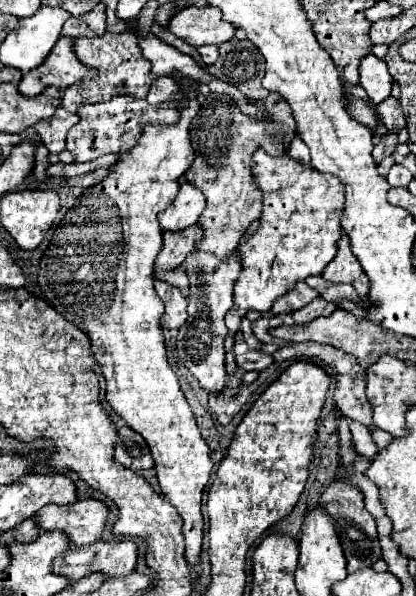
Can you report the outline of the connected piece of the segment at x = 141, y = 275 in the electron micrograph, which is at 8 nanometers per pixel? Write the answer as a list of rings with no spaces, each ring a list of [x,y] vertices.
[[[178,71],[170,73],[170,77],[180,87],[180,93],[172,99],[180,111],[178,123],[144,125],[142,141],[138,141],[138,145],[128,153],[122,153],[120,159],[112,165],[110,173],[100,183],[84,189],[84,193],[76,199],[74,207],[66,211],[66,215],[54,229],[54,235],[50,239],[52,249],[48,245],[40,259],[38,285],[48,301],[54,303],[58,299],[58,303],[66,303],[66,319],[78,325],[90,337],[92,353],[106,379],[106,401],[116,411],[116,415],[120,415],[128,423],[128,427],[140,433],[148,443],[154,457],[156,477],[160,481],[162,495],[176,507],[178,515],[184,521],[182,535],[186,539],[186,559],[194,567],[194,571],[200,571],[200,547],[204,527],[200,501],[214,463],[210,459],[210,447],[202,439],[192,409],[186,403],[178,379],[168,365],[160,327],[164,305],[154,291],[154,261],[158,257],[158,249],[162,249],[162,229],[158,225],[158,213],[160,209],[166,209],[170,205],[170,199],[176,197],[180,177],[186,173],[186,169],[190,169],[194,161],[194,149],[188,129],[190,121],[200,109],[200,103],[196,99],[198,91],[194,89],[196,81]]]

